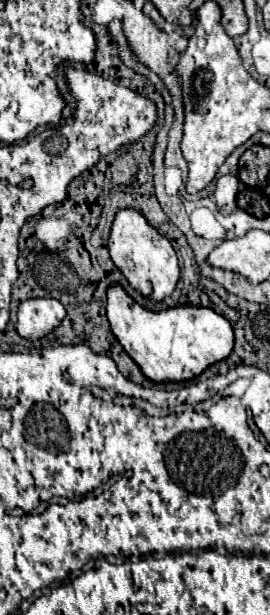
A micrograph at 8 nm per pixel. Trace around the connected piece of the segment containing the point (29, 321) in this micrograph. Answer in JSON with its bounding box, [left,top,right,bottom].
[16,298,64,340]

